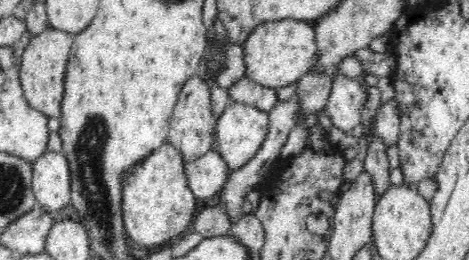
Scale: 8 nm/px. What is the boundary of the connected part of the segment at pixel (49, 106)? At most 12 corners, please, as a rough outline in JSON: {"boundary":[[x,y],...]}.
{"boundary":[[50,27],[22,54],[28,104],[59,118],[74,34]]}

